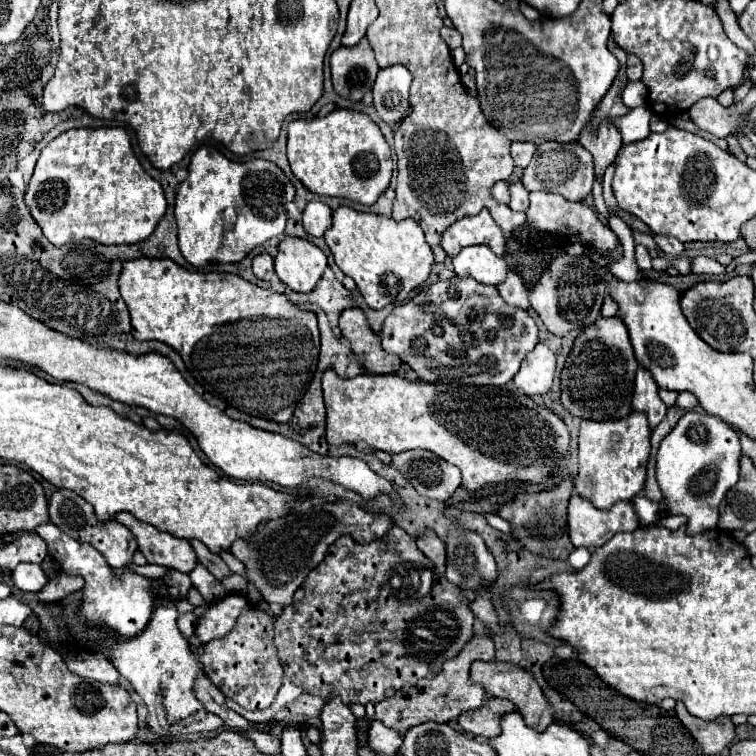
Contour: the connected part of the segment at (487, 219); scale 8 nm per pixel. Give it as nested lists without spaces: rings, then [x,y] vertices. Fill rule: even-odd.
[[[482,210],[478,216],[466,216],[458,222],[454,222],[450,228],[446,228],[442,236],[442,250],[452,258],[462,248],[484,244],[488,246],[496,256],[504,254],[504,232],[498,228],[498,224],[492,220],[488,210]]]

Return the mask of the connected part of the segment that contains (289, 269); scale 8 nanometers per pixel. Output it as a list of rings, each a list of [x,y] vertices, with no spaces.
[[[284,238],[274,262],[278,278],[294,292],[312,292],[328,266],[326,254],[304,238]]]

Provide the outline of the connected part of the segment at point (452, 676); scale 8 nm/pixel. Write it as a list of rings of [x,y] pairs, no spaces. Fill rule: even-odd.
[[[474,634],[472,640],[462,648],[462,652],[452,660],[446,662],[442,672],[434,678],[422,678],[416,684],[406,684],[402,686],[392,698],[382,700],[376,704],[376,720],[380,720],[382,724],[386,724],[388,728],[404,734],[408,728],[424,724],[424,722],[450,722],[450,720],[458,720],[460,714],[464,712],[472,712],[482,708],[484,700],[488,698],[486,690],[482,690],[480,684],[470,680],[470,666],[476,660],[484,660],[484,662],[492,662],[494,660],[494,642],[488,634]]]

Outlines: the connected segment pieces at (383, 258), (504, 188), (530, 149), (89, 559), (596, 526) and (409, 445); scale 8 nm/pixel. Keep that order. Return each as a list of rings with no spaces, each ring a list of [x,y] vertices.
[[[340,206],[334,210],[334,224],[324,234],[324,240],[330,246],[338,268],[356,282],[366,304],[374,310],[392,302],[406,302],[412,290],[428,280],[434,264],[434,254],[424,240],[422,228],[414,220],[396,222],[388,216],[356,212],[348,206]]]
[[[496,182],[496,184],[494,184],[494,188],[492,188],[492,196],[494,196],[498,202],[504,202],[504,204],[508,204],[508,202],[510,202],[508,182]]]
[[[514,142],[512,144],[512,158],[514,158],[516,166],[520,166],[520,168],[526,168],[530,164],[534,152],[536,152],[536,146],[530,142]]]
[[[52,522],[38,526],[36,534],[46,540],[50,556],[54,556],[60,562],[62,572],[72,576],[82,576],[86,580],[86,586],[82,590],[84,602],[80,606],[80,616],[86,622],[94,626],[104,626],[124,638],[134,638],[146,628],[154,612],[156,596],[158,596],[158,592],[152,588],[148,578],[138,576],[134,572],[124,572],[122,576],[116,576],[112,568],[106,564],[104,556],[98,554],[98,550],[94,550],[90,544],[76,542],[68,534],[60,532],[60,528],[54,526]]]
[[[574,494],[570,498],[570,506],[568,506],[568,528],[570,528],[570,540],[576,548],[584,546],[588,550],[598,548],[602,544],[606,544],[614,534],[618,532],[634,532],[640,526],[640,520],[634,512],[632,502],[618,502],[614,504],[614,508],[606,510],[598,510],[594,508],[594,504],[590,504],[590,500]]]
[[[326,370],[322,376],[322,392],[324,392],[324,404],[326,404],[326,440],[332,446],[340,446],[340,444],[358,444],[358,442],[366,442],[366,446],[370,446],[372,450],[384,450],[388,454],[398,454],[398,452],[406,452],[406,450],[414,450],[414,448],[422,448],[422,450],[430,450],[436,456],[444,458],[446,462],[458,466],[462,470],[462,486],[470,492],[480,490],[486,484],[502,484],[502,482],[546,482],[552,468],[558,464],[560,458],[566,458],[568,446],[570,446],[570,432],[566,428],[566,424],[562,422],[560,416],[556,416],[552,410],[536,406],[528,396],[512,392],[508,388],[492,388],[492,386],[456,386],[450,388],[446,384],[426,384],[426,382],[410,382],[406,378],[394,376],[394,374],[360,374],[356,378],[340,378],[334,370]]]

